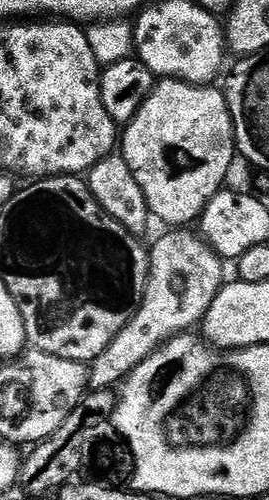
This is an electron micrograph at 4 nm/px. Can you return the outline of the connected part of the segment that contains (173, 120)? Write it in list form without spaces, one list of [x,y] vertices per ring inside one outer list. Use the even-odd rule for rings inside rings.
[[[163,78],[156,83],[155,88],[151,91],[151,96],[139,107],[139,112],[131,123],[126,125],[124,134],[121,136],[121,155],[129,165],[134,166],[134,174],[137,182],[140,183],[141,190],[145,194],[145,202],[148,204],[150,215],[157,221],[164,220],[167,226],[191,226],[191,223],[198,221],[202,217],[203,211],[207,209],[207,204],[218,194],[224,187],[227,175],[231,172],[231,163],[237,160],[237,149],[235,147],[235,127],[231,121],[231,111],[227,105],[226,95],[222,91],[218,92],[218,87],[204,86],[202,84],[186,84],[183,80],[173,80]]]

